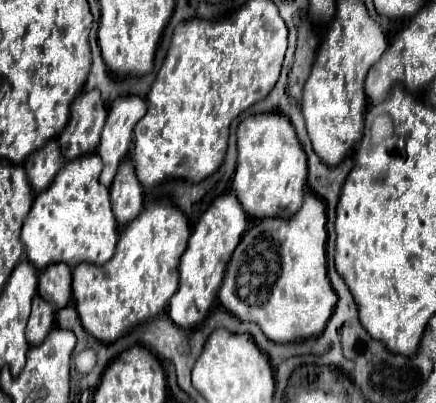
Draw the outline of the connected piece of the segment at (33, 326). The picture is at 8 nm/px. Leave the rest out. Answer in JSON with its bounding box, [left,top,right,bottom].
[26,295,56,345]

